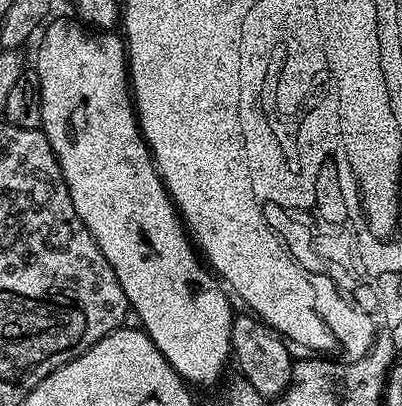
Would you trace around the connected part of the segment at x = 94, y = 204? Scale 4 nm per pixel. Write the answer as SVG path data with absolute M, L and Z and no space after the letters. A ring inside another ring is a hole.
M49 21L43 27L42 35L44 34L44 39L41 40L40 47L36 50L34 69L40 81L40 91L42 92L42 129L44 135L50 140L50 148L54 148L54 156L62 168L62 176L66 180L70 200L74 200L74 212L78 212L82 224L86 224L86 228L92 233L92 239L98 244L102 256L106 256L110 268L114 268L114 276L118 276L118 284L122 284L122 292L126 296L129 307L134 312L138 312L140 325L144 333L150 336L150 340L154 340L158 352L162 352L162 356L166 356L166 360L174 368L174 372L178 372L178 376L185 382L189 384L197 382L200 386L212 386L219 380L220 373L227 366L230 366L230 359L232 358L234 309L232 310L231 304L228 303L229 295L226 293L225 287L214 277L213 271L198 257L197 251L186 233L185 223L182 221L171 196L168 195L164 181L160 178L160 172L156 168L151 149L140 132L138 115L134 109L134 98L130 93L130 70L126 65L125 39L116 32L95 34L91 29L81 25L79 21L71 21Z

